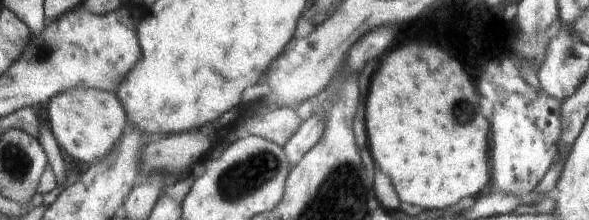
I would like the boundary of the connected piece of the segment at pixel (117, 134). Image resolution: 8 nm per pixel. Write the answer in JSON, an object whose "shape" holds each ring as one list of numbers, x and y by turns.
{"shape":[[75,88,52,99,47,108,49,126,59,146,80,162,90,165,110,155,128,128,126,105,115,92]]}

